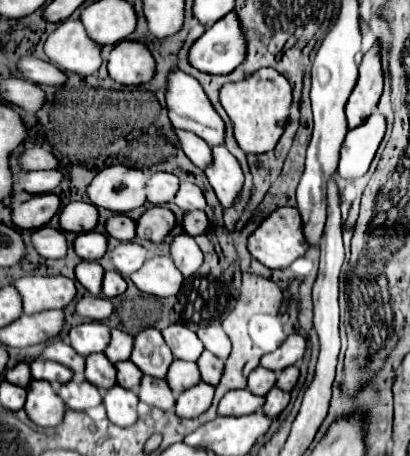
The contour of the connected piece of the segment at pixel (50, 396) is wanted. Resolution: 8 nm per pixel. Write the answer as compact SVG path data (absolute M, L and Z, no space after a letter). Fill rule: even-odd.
M31 381L27 387L25 411L29 419L41 427L55 427L61 423L65 405L57 397L49 381Z

